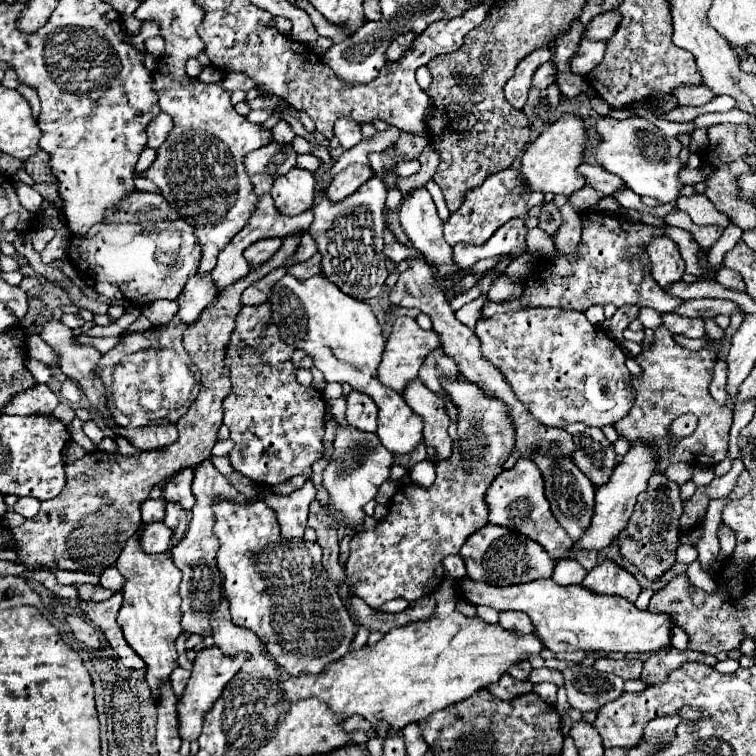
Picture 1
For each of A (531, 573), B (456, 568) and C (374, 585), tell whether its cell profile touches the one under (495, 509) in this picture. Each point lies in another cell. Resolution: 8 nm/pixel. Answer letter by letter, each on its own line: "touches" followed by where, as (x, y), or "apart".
A: touches (528, 538)
B: apart
C: touches (485, 496)

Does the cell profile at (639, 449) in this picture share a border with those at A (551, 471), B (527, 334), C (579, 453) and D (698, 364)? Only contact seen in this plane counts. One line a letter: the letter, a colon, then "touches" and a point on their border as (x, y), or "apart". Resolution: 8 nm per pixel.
A: touches (591, 518)
B: apart
C: touches (608, 479)
D: touches (649, 449)

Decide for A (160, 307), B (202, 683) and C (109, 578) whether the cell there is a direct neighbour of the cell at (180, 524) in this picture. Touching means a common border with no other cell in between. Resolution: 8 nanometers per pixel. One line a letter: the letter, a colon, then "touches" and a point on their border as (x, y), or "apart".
A: apart
B: apart
C: apart

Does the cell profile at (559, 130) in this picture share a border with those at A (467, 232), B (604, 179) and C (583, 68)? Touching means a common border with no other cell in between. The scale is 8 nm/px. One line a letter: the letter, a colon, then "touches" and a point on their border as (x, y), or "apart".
A: touches (527, 186)
B: touches (580, 172)
C: apart

